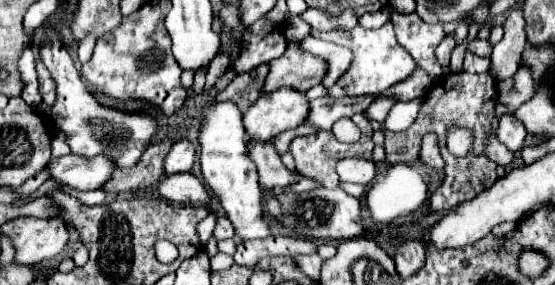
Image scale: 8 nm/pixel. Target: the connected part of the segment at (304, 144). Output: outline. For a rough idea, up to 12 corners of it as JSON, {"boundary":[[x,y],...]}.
{"boundary":[[353,115],[361,129],[355,145],[339,143],[331,131],[291,141],[303,177],[335,185],[335,163],[345,157],[371,159],[373,129]]}

